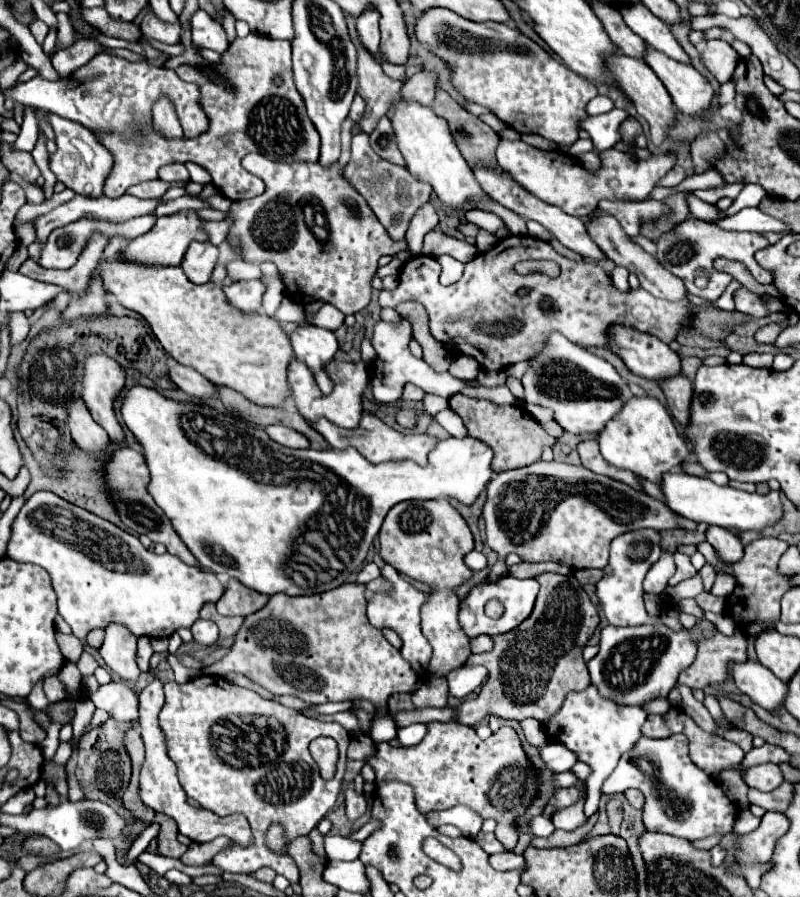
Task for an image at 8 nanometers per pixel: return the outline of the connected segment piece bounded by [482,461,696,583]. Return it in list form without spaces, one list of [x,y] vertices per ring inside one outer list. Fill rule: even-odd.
[[[536,461],[522,469],[508,469],[496,473],[486,487],[486,503],[482,509],[482,517],[486,519],[486,543],[498,553],[498,563],[488,573],[488,583],[500,581],[506,575],[504,557],[508,553],[516,553],[526,557],[528,561],[554,561],[562,563],[570,569],[604,569],[608,565],[608,545],[614,537],[636,531],[636,529],[686,529],[694,531],[696,523],[684,517],[676,517],[664,503],[648,497],[624,483],[618,483],[610,477],[588,471],[586,467],[574,467],[568,463],[556,461]]]

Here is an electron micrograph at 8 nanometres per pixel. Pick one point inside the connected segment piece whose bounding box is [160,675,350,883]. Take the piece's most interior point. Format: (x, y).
(277, 786)

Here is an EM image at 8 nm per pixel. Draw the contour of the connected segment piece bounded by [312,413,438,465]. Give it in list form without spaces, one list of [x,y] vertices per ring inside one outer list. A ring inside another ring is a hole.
[[[364,413],[362,421],[360,421],[360,427],[350,431],[350,429],[342,429],[338,425],[332,425],[330,421],[326,419],[320,419],[312,425],[328,443],[330,447],[334,449],[346,449],[346,447],[356,447],[356,451],[360,451],[362,457],[366,457],[370,463],[382,463],[382,461],[416,461],[418,465],[428,465],[428,453],[436,447],[438,439],[424,433],[424,435],[418,435],[418,433],[400,433],[392,427],[388,427],[386,423],[382,423],[378,417],[374,415],[368,415]]]

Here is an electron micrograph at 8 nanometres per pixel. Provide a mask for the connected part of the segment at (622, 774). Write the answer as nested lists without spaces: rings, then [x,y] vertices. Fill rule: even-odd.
[[[680,733],[666,739],[648,739],[642,737],[636,747],[626,753],[612,775],[604,781],[602,793],[611,795],[624,793],[626,789],[636,787],[644,793],[644,825],[648,831],[668,833],[682,839],[704,839],[710,835],[726,835],[734,829],[738,809],[728,801],[726,793],[716,785],[716,781],[698,769],[688,755],[688,739]],[[638,757],[646,757],[654,769],[652,775],[640,771],[634,763]]]

